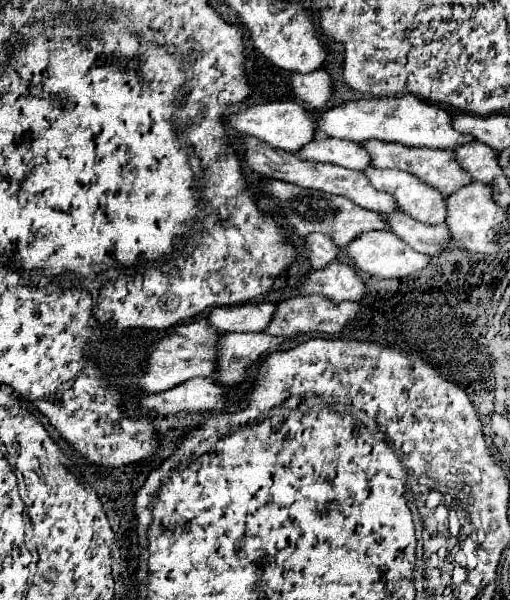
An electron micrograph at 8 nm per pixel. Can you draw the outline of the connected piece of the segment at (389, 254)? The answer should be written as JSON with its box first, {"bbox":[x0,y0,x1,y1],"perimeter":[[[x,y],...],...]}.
{"bbox":[346,232,430,278],"perimeter":[[[368,232],[362,234],[360,238],[356,238],[354,242],[350,242],[346,246],[348,256],[356,262],[356,266],[372,276],[380,276],[380,278],[404,278],[404,276],[412,276],[420,270],[424,270],[430,264],[430,256],[416,252],[412,246],[408,246],[404,240],[396,238],[396,234],[392,232]]]}

